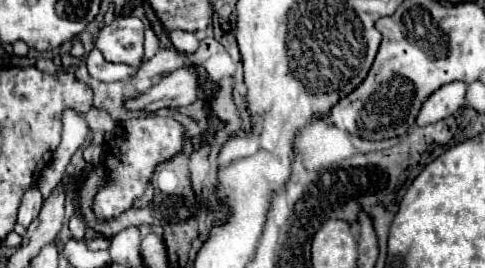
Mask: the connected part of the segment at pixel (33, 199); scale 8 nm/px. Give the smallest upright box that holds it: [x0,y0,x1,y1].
[18,185,42,229]

